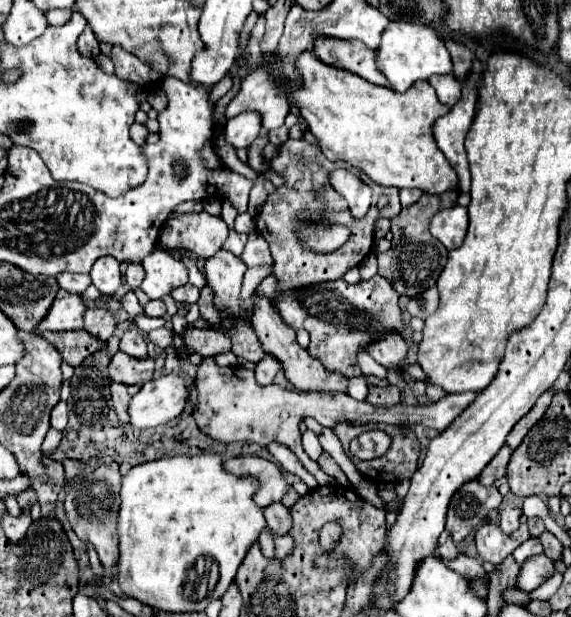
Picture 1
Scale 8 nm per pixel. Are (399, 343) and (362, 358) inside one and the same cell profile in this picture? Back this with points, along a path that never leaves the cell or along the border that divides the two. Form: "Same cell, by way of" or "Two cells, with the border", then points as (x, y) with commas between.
Two cells, with the border (364, 349), (366, 352), (369, 352), (369, 355), (371, 355), (371, 357), (373, 357), (375, 361), (378, 361), (381, 365), (384, 365), (388, 370)

